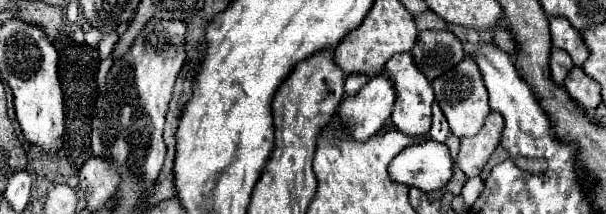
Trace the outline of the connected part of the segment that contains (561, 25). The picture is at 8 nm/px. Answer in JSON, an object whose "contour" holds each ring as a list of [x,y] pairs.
{"contour":[[[562,17],[550,19],[550,37],[552,37],[554,47],[568,51],[568,55],[572,57],[576,67],[582,67],[584,61],[590,57],[590,51],[584,45],[580,31],[572,29],[572,25],[566,19],[562,19]]]}

